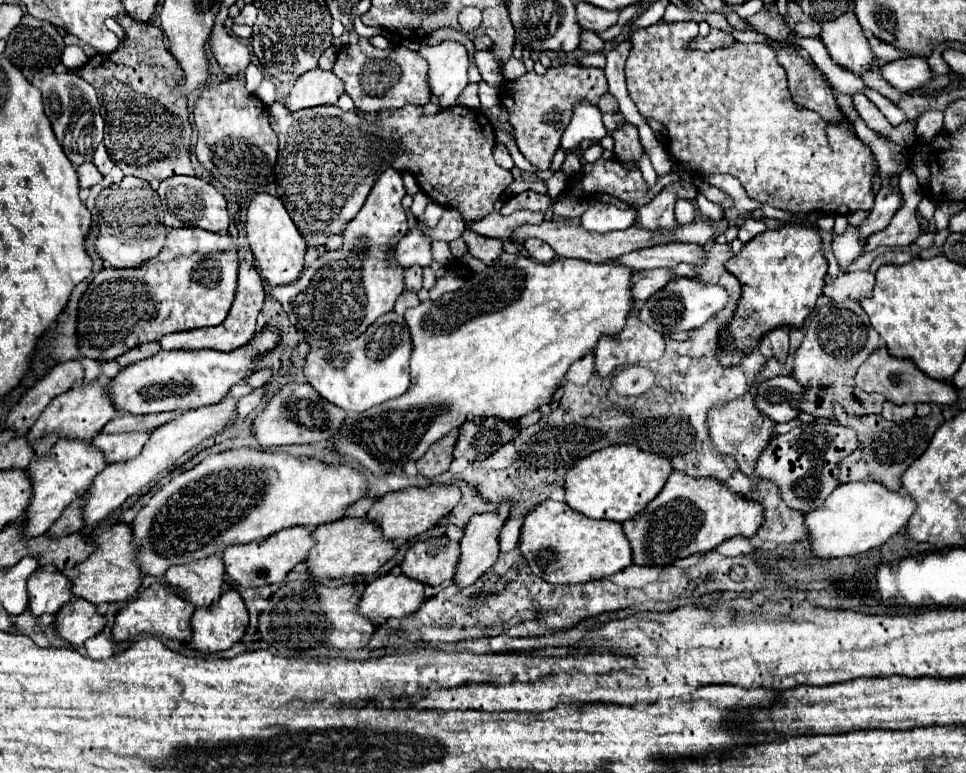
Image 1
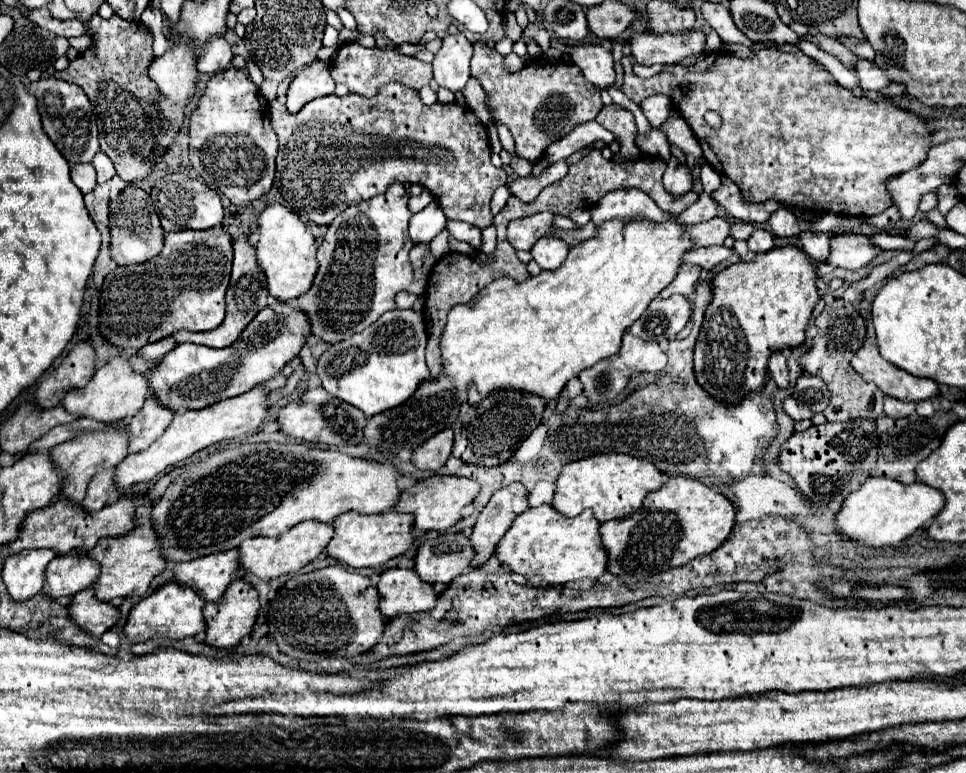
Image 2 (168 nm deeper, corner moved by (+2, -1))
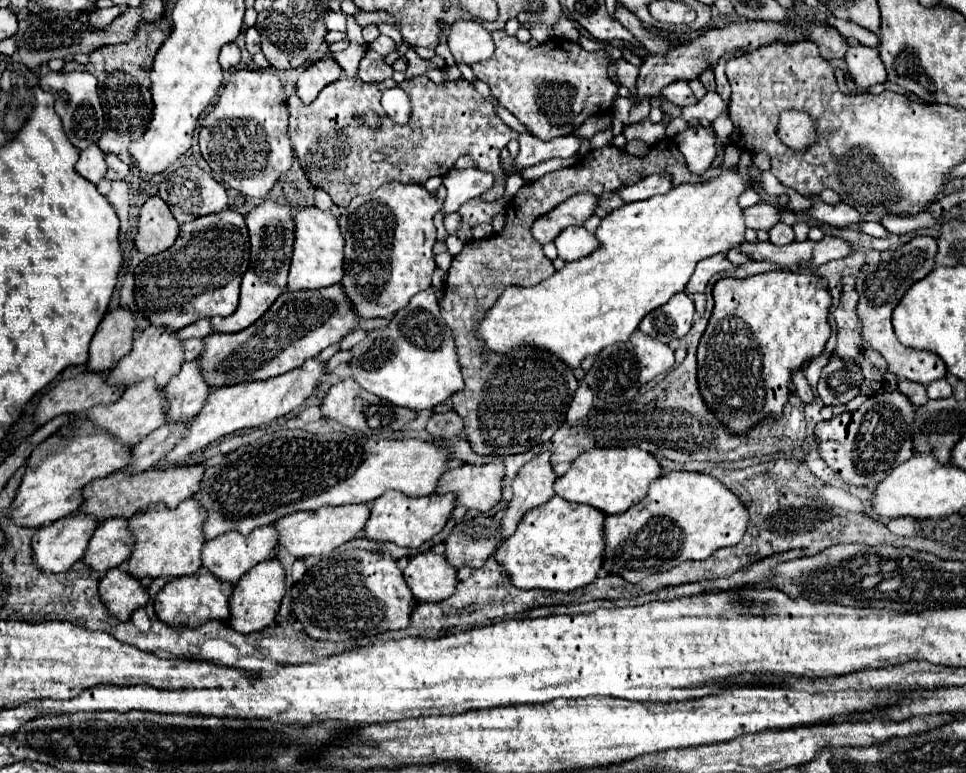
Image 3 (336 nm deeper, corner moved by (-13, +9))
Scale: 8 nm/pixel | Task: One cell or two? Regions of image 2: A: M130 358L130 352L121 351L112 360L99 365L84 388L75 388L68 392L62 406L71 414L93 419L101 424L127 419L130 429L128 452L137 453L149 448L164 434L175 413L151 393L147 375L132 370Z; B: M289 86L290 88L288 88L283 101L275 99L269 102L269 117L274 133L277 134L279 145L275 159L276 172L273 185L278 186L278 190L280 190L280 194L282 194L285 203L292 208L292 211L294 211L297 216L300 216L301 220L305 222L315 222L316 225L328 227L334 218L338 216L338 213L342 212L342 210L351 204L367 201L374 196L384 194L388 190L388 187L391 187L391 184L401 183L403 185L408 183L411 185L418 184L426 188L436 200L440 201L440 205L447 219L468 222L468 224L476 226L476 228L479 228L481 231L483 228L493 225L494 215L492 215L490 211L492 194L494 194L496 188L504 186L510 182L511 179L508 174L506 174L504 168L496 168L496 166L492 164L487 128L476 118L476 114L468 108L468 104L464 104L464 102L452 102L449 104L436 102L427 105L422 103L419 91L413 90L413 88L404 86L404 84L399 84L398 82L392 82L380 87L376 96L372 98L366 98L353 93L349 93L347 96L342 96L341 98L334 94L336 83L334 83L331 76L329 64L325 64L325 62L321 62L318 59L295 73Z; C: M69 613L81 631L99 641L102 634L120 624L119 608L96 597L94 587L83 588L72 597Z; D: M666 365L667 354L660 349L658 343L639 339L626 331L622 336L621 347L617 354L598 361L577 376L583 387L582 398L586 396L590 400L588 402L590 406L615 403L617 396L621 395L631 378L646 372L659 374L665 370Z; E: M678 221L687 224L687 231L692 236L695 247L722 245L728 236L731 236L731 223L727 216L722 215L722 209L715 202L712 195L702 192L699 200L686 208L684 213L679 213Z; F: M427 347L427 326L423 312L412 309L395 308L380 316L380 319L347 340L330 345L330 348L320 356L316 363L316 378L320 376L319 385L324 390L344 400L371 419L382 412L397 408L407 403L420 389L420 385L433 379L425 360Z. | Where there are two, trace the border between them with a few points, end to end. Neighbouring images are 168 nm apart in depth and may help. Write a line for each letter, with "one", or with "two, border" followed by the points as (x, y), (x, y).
A: two, border (150, 392), (141, 407), (128, 420)
B: two, border (333, 94), (330, 93), (310, 99), (295, 113), (289, 111), (283, 101)
C: one
D: one
E: two, border (721, 215), (719, 214), (710, 219), (687, 225)
F: one

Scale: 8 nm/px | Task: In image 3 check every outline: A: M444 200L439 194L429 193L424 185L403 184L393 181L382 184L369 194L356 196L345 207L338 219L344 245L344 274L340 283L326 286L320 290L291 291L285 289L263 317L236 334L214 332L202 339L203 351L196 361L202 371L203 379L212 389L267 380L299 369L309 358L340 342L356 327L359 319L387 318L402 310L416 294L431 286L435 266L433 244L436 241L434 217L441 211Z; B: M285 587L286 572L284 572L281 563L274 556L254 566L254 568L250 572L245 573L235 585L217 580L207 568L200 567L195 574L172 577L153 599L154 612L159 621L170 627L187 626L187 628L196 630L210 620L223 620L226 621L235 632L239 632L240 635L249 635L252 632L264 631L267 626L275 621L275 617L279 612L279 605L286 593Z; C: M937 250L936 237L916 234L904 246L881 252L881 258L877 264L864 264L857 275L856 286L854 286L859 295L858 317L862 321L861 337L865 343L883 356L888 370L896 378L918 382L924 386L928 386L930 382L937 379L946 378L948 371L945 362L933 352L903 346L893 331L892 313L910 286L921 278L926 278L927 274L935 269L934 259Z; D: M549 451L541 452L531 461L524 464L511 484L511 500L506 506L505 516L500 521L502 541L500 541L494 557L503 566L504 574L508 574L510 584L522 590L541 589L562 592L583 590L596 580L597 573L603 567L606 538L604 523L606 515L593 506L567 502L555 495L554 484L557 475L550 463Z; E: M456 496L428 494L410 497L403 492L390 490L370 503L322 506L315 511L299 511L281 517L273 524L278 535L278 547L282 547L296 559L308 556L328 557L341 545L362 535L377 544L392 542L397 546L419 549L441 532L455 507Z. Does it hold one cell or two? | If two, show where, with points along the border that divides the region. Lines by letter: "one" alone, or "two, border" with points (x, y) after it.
A: two, border (340, 282), (342, 291), (358, 319)
B: two, border (233, 585), (232, 592), (228, 598), (229, 614), (227, 621)
C: one
D: two, border (554, 495), (540, 505), (529, 509), (520, 518), (514, 532), (502, 539)
E: two, border (368, 503), (369, 515), (362, 527), (361, 534)

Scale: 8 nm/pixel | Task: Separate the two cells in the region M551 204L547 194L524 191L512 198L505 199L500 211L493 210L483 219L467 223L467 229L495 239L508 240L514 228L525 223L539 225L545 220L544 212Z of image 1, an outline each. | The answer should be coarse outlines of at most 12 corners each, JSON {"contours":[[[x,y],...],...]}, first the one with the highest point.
{"contours":[[[524,191],[505,199],[502,215],[518,210],[544,213],[551,204],[547,194]],[[493,210],[467,229],[483,237],[508,240],[514,228],[539,225],[544,213],[518,210]]]}

